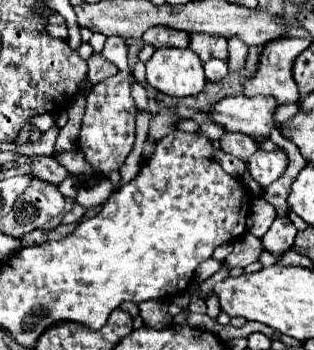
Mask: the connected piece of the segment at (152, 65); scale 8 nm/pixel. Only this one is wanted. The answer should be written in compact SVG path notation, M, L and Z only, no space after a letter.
M158 48L146 62L148 84L166 96L195 96L203 90L205 78L202 62L190 48Z

